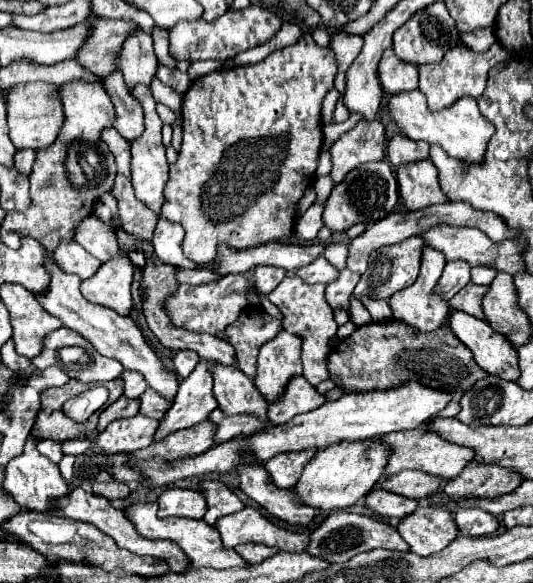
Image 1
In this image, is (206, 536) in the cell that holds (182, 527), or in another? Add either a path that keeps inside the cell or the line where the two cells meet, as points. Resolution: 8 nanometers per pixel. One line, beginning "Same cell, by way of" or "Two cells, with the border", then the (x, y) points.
Same cell, by way of (194, 538)

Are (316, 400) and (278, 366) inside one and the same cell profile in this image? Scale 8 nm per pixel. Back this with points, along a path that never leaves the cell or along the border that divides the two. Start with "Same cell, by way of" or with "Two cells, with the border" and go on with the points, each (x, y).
Two cells, with the border (268, 402), (273, 401), (273, 399), (277, 399), (277, 397), (284, 391), (285, 385), (288, 385), (288, 382), (291, 380), (291, 377), (302, 375)

